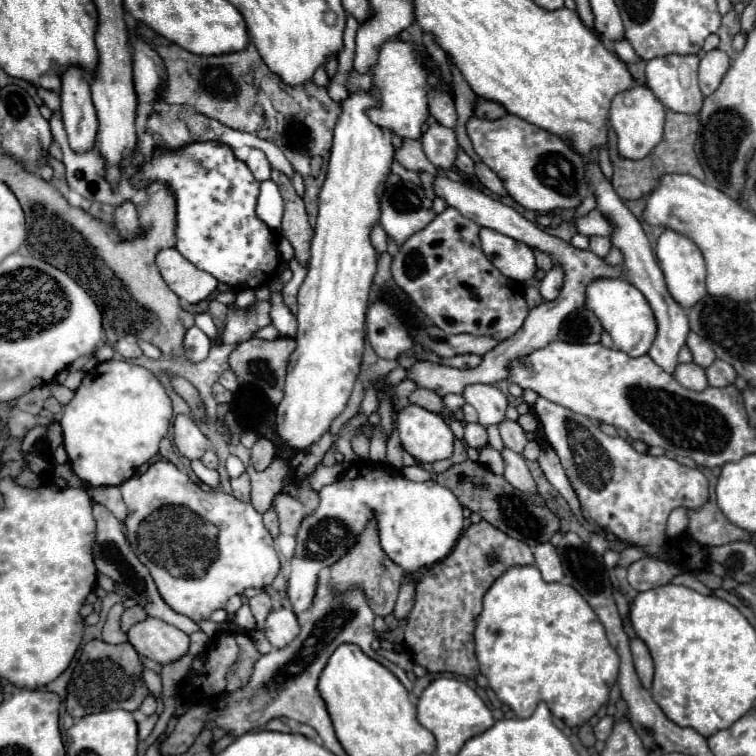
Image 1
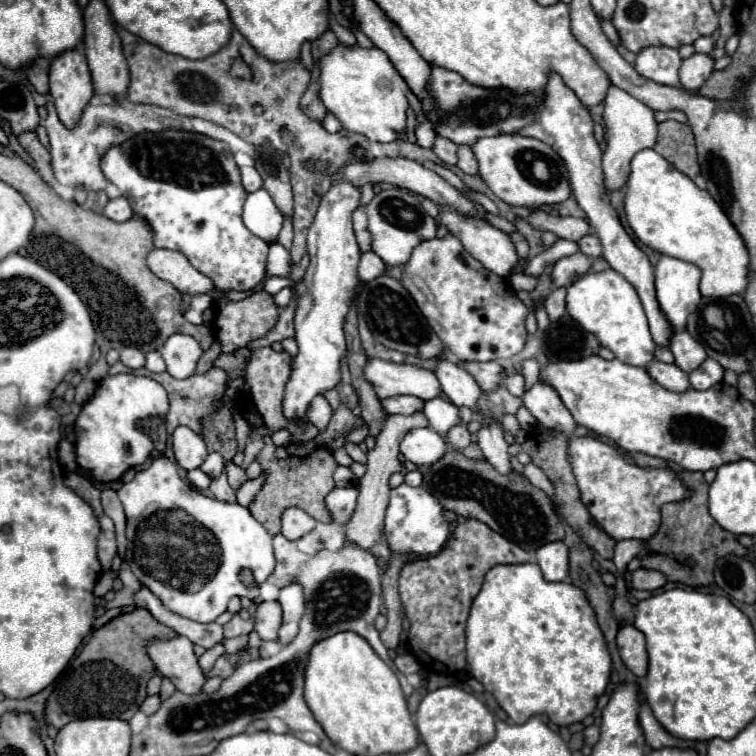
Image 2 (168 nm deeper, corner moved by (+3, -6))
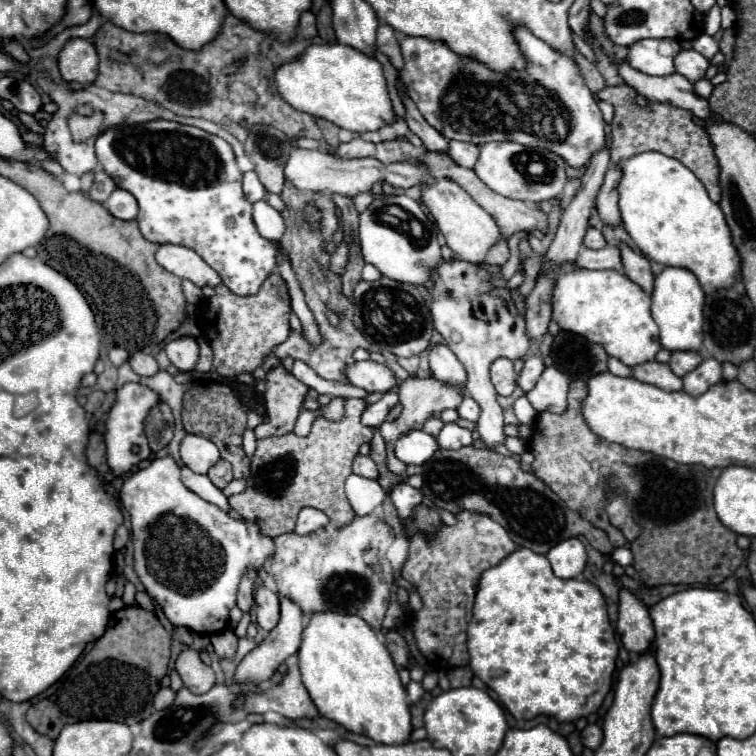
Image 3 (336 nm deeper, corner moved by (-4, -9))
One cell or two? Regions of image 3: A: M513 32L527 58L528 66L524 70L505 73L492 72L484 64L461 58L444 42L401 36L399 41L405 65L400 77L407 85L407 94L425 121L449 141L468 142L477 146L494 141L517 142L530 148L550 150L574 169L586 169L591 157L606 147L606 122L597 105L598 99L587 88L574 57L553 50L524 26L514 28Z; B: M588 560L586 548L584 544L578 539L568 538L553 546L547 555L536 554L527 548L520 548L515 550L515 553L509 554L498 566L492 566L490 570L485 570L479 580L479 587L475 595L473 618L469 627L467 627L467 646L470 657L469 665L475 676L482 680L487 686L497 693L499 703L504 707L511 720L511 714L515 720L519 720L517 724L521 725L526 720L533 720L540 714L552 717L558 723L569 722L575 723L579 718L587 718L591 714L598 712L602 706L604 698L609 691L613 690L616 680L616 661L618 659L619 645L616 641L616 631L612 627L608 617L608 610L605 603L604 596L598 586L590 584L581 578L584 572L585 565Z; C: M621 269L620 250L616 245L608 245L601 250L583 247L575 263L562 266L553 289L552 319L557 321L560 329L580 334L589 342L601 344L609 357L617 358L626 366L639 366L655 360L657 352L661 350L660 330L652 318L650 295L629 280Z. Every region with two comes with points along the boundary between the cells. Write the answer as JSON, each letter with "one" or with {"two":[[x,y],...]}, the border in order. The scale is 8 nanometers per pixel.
{"A":"one","B":{"two":[[546,555],[545,557],[550,563],[550,568],[558,577],[580,578]]},"C":{"two":[[574,263],[573,265],[577,269],[611,268],[620,270]]}}

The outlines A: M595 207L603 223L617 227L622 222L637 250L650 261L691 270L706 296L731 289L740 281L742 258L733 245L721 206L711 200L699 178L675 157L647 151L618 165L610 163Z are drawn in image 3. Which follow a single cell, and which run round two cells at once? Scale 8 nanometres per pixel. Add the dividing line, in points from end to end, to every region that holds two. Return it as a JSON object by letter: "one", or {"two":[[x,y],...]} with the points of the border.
{"A":{"two":[[617,165],[622,171],[617,187],[618,208],[622,221]]}}

